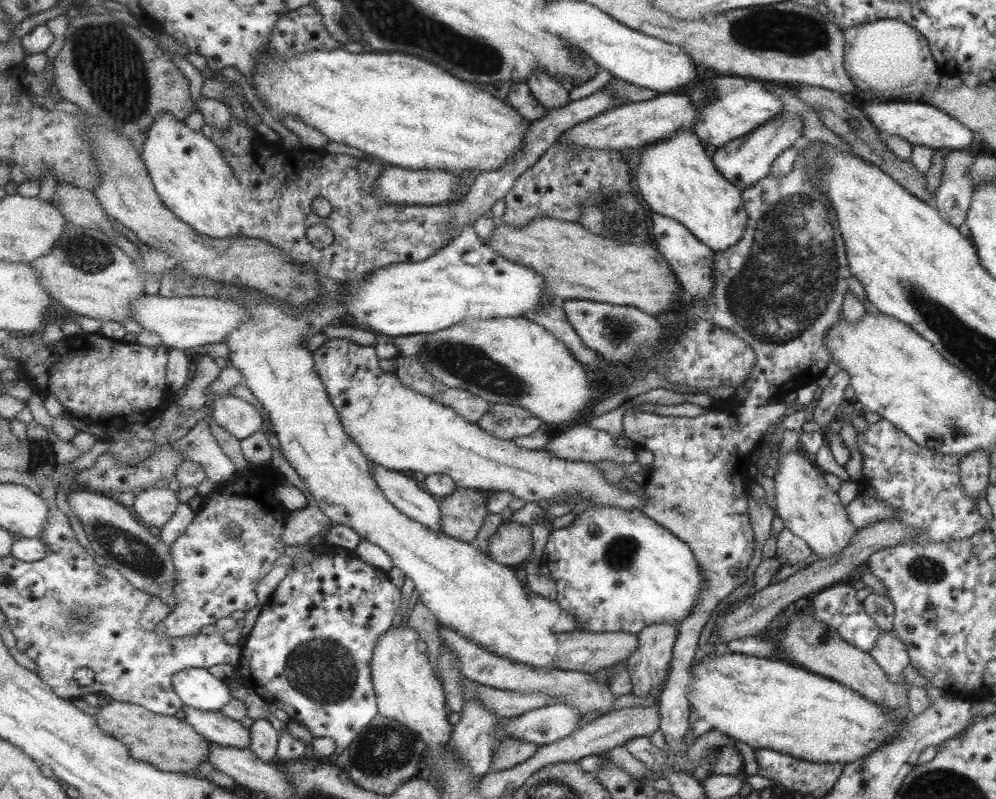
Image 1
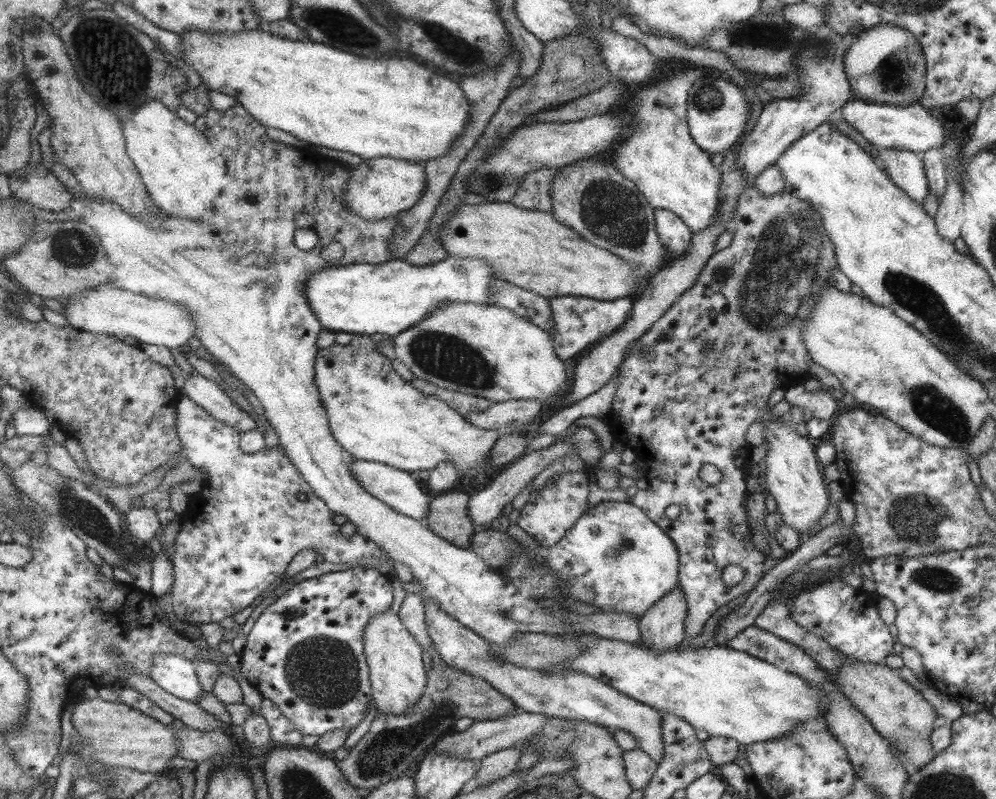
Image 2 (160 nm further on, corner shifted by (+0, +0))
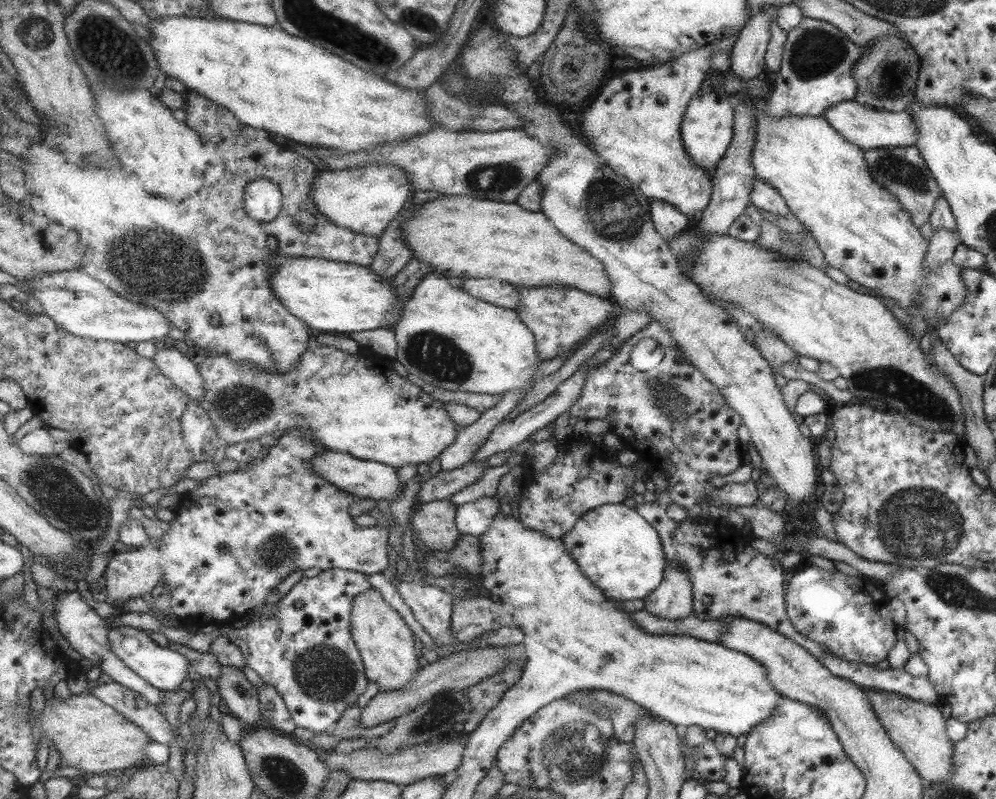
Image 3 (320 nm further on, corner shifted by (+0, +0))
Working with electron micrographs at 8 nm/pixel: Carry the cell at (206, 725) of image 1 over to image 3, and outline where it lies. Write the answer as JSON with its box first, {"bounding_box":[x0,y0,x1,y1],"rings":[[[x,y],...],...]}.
{"bounding_box":[55,591,163,706],"rings":[[[70,591],[65,593],[56,602],[57,618],[55,619],[60,634],[70,643],[70,646],[78,652],[78,656],[89,659],[92,666],[99,667],[103,673],[108,674],[113,680],[129,687],[135,692],[140,692],[151,704],[158,706],[163,702],[163,694],[161,689],[155,688],[149,684],[147,680],[141,678],[128,664],[125,664],[117,655],[112,651],[109,642],[109,631],[111,628],[105,627],[105,618],[102,619],[89,604],[85,601],[83,594],[79,591]]]}

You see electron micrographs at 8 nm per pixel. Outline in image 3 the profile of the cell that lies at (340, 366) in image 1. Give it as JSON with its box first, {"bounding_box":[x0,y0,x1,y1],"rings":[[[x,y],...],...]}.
{"bounding_box":[197,331,459,468],"rings":[[[312,331],[311,340],[309,340],[307,352],[301,358],[301,364],[297,364],[297,368],[289,374],[263,374],[263,372],[257,372],[257,368],[253,364],[245,364],[245,362],[237,362],[235,360],[229,360],[229,356],[223,356],[219,352],[210,352],[198,366],[199,373],[203,375],[205,382],[205,396],[197,401],[201,408],[205,409],[210,415],[212,420],[212,425],[216,428],[216,431],[220,433],[220,438],[228,444],[228,446],[233,446],[234,444],[239,444],[240,442],[247,442],[248,440],[257,440],[258,438],[263,438],[267,434],[275,434],[275,432],[280,432],[282,436],[297,434],[298,428],[305,426],[312,430],[314,438],[323,444],[325,448],[329,451],[339,451],[344,453],[349,453],[355,456],[357,459],[361,460],[373,460],[377,463],[387,464],[388,466],[401,468],[406,465],[415,465],[425,463],[429,465],[434,458],[440,458],[441,453],[455,442],[457,438],[459,429],[457,430],[457,424],[452,419],[448,410],[445,409],[445,404],[436,400],[433,396],[430,396],[423,387],[415,386],[408,382],[405,377],[402,378],[399,374],[393,374],[393,380],[387,378],[381,372],[375,374],[375,368],[371,366],[371,362],[365,358],[363,352],[358,354],[349,354],[349,352],[343,352],[343,350],[337,350],[331,346],[321,346],[317,342],[317,336],[319,332]]]}

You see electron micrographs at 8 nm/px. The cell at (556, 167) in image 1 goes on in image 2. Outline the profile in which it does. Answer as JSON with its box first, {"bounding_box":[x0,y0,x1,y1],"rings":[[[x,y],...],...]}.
{"bounding_box":[512,167,561,213],"rings":[[[543,167],[541,170],[530,172],[520,190],[517,191],[512,203],[527,210],[550,213],[552,211],[550,193],[552,179],[560,170],[561,167]]]}

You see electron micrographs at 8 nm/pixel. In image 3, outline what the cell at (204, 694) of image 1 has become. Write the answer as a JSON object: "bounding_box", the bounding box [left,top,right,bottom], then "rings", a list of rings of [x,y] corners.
{"bounding_box":[108,626,194,691],"rings":[[[120,626],[111,628],[108,637],[112,651],[116,652],[116,655],[129,665],[129,668],[132,668],[155,688],[164,691],[180,690],[181,682],[194,674],[188,657],[183,656],[180,652],[175,652],[173,649],[157,645],[157,642],[151,638],[151,631],[131,626]]]}

